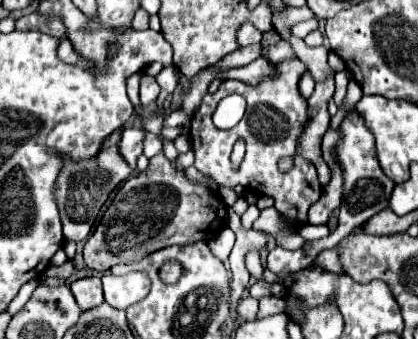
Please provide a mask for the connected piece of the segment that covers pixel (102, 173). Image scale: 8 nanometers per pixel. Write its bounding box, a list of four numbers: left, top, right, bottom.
[56,146,132,242]

